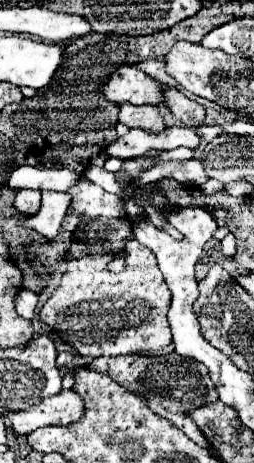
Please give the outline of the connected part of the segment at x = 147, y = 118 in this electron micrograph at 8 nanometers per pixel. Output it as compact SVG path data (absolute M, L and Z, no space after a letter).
M122 103L118 121L130 129L139 128L144 131L162 131L164 129L164 117L162 117L160 109L154 105L134 107L130 103Z

